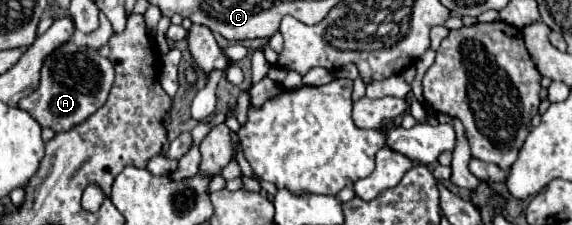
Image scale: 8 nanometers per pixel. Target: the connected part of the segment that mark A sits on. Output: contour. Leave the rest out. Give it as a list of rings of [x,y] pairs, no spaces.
[[[66,42],[44,60],[40,86],[28,98],[22,98],[18,106],[26,110],[40,126],[52,128],[54,132],[66,132],[86,122],[106,102],[112,80],[114,66],[108,58],[88,46]]]

